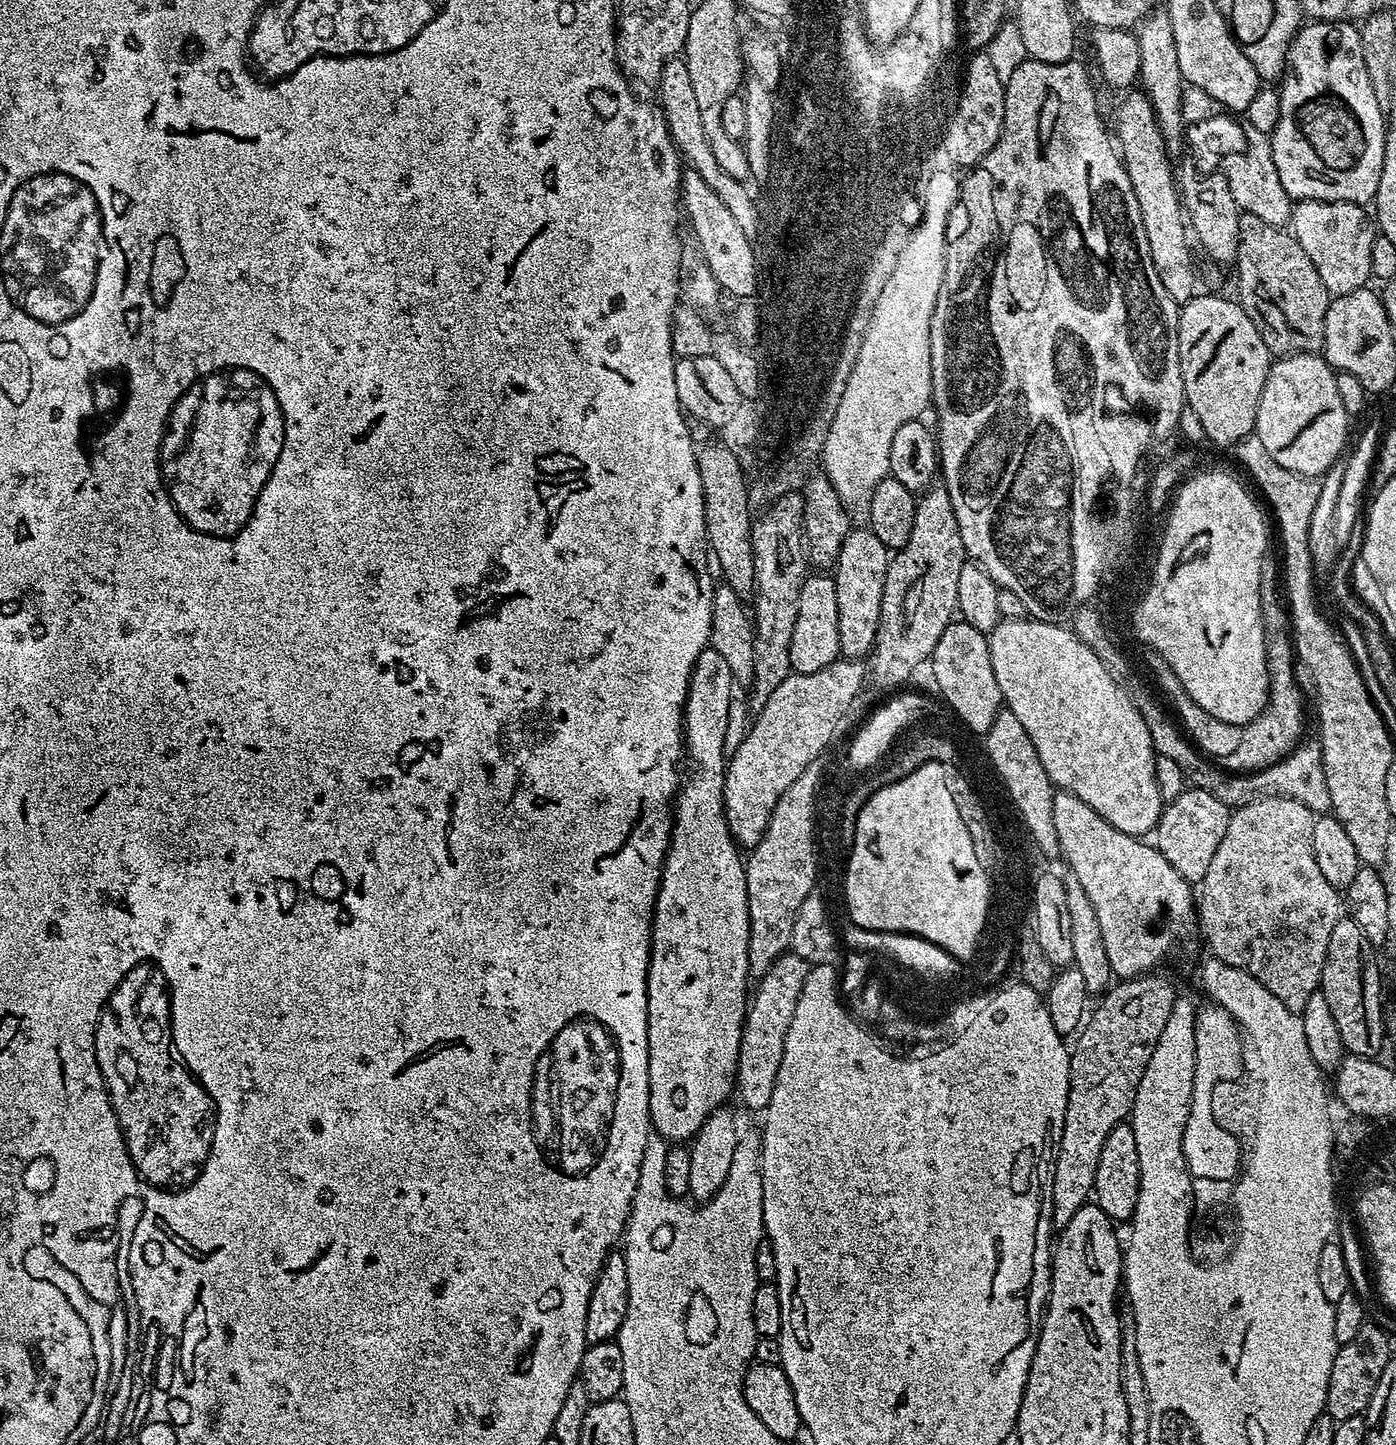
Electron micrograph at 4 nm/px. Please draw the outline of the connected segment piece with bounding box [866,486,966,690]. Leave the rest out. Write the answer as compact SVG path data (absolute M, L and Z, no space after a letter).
M933 486L917 499L910 542L888 561L876 644L866 664L871 687L873 684L876 688L899 689L909 683L910 670L931 657L938 638L957 615L958 574L962 574L965 562L964 543L950 494L944 486Z

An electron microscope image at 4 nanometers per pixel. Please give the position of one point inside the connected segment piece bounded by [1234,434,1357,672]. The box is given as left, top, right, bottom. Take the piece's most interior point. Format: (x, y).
(1292, 498)

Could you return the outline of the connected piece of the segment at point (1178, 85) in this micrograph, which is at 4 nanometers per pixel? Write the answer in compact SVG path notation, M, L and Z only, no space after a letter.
M1167 11L1158 12L1145 16L1136 32L1138 50L1142 54L1138 84L1154 110L1154 118L1160 127L1164 145L1169 153L1176 154L1180 144L1182 148L1185 143L1186 119L1182 112L1182 98L1186 85L1182 78L1182 70L1178 67L1178 50L1174 46L1174 26L1170 22Z

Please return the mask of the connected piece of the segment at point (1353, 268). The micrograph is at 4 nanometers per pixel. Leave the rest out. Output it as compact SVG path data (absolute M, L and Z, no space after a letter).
M1302 200L1292 209L1290 231L1302 250L1306 250L1306 258L1314 262L1314 270L1318 270L1322 278L1322 286L1326 286L1333 297L1350 294L1373 279L1370 246L1374 246L1378 232L1373 217L1364 211L1361 205L1341 200Z

